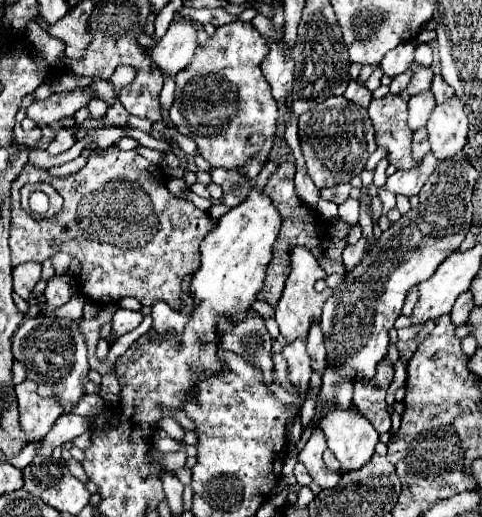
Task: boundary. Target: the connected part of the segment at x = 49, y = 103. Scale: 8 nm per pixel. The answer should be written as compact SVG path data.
M75 89L69 93L53 93L43 101L35 101L27 107L27 117L39 123L53 123L61 117L73 117L79 109L87 107L93 99L93 89Z

